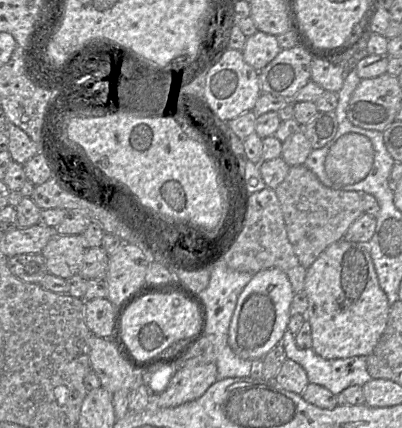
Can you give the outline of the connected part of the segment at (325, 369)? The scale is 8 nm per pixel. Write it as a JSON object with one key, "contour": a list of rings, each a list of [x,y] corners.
{"contour":[[[288,329],[284,332],[280,344],[284,347],[287,358],[304,368],[310,383],[321,385],[335,395],[353,385],[363,386],[372,379],[367,371],[366,356],[322,358],[313,348],[299,348],[295,334]]]}

